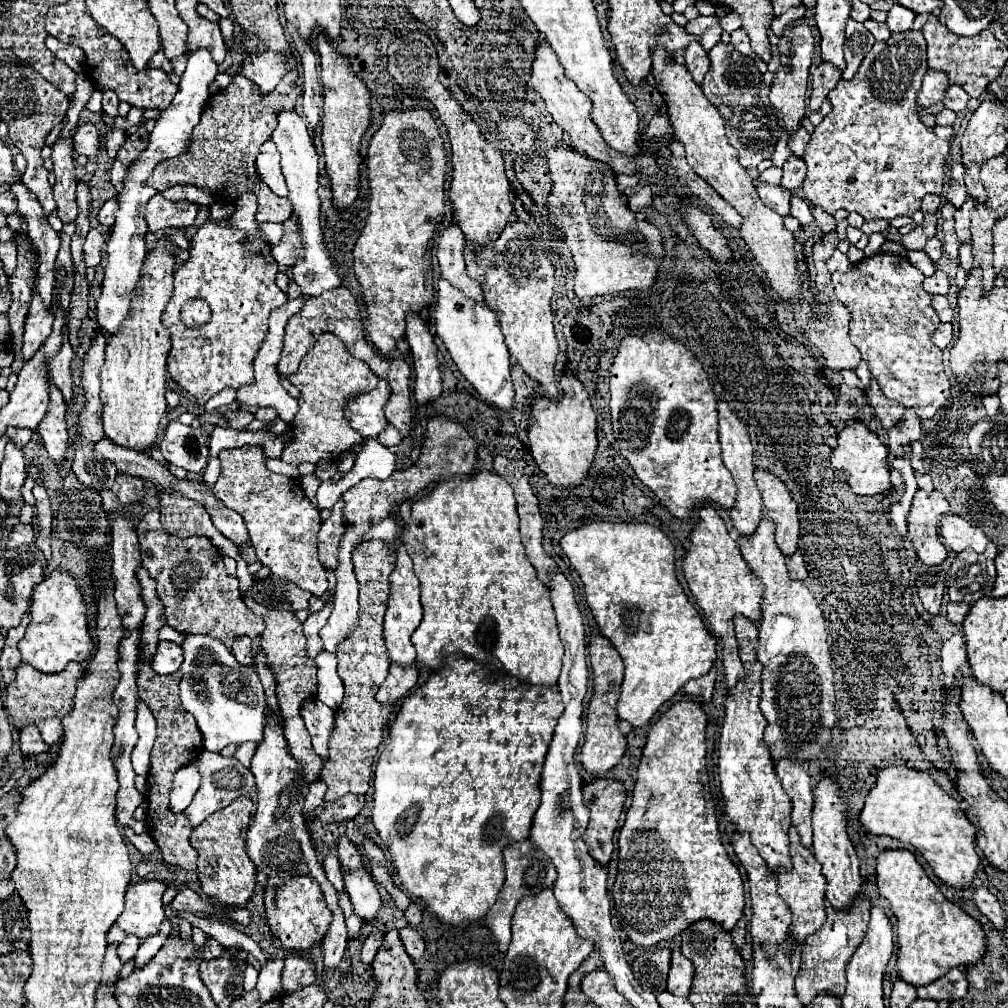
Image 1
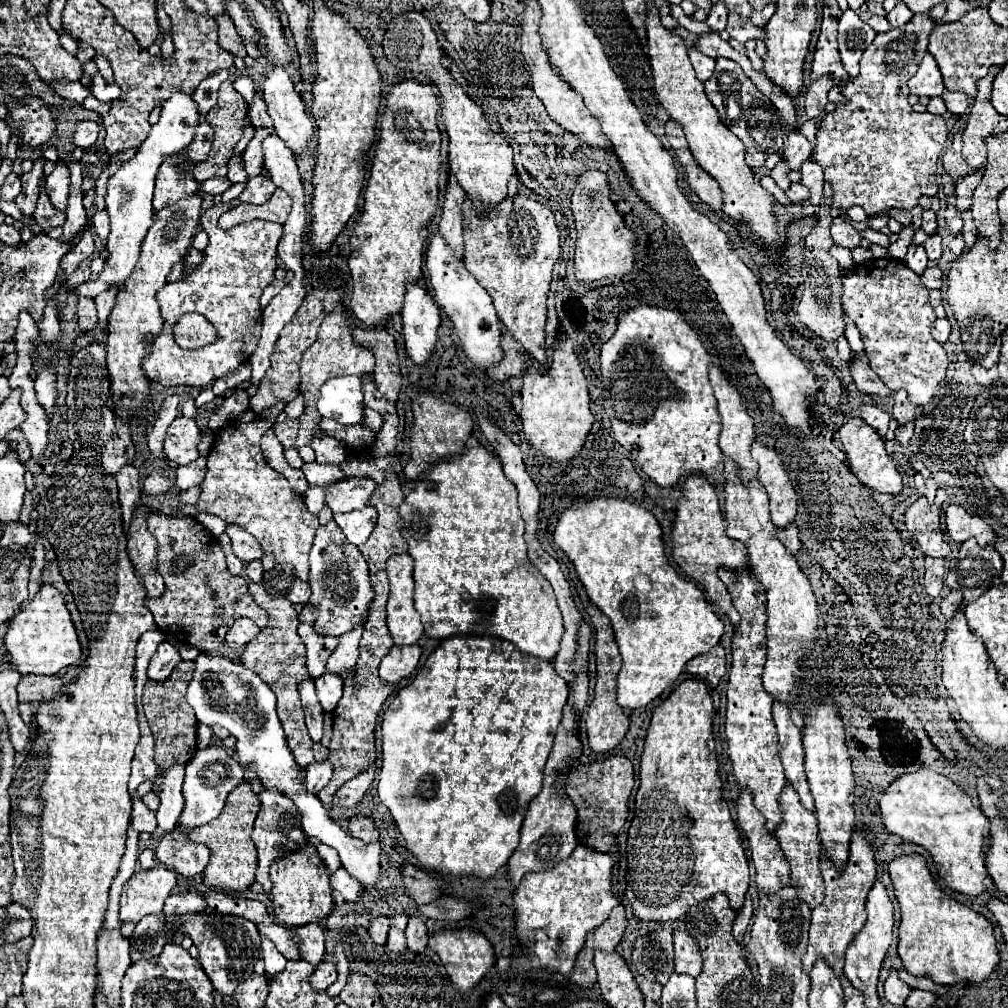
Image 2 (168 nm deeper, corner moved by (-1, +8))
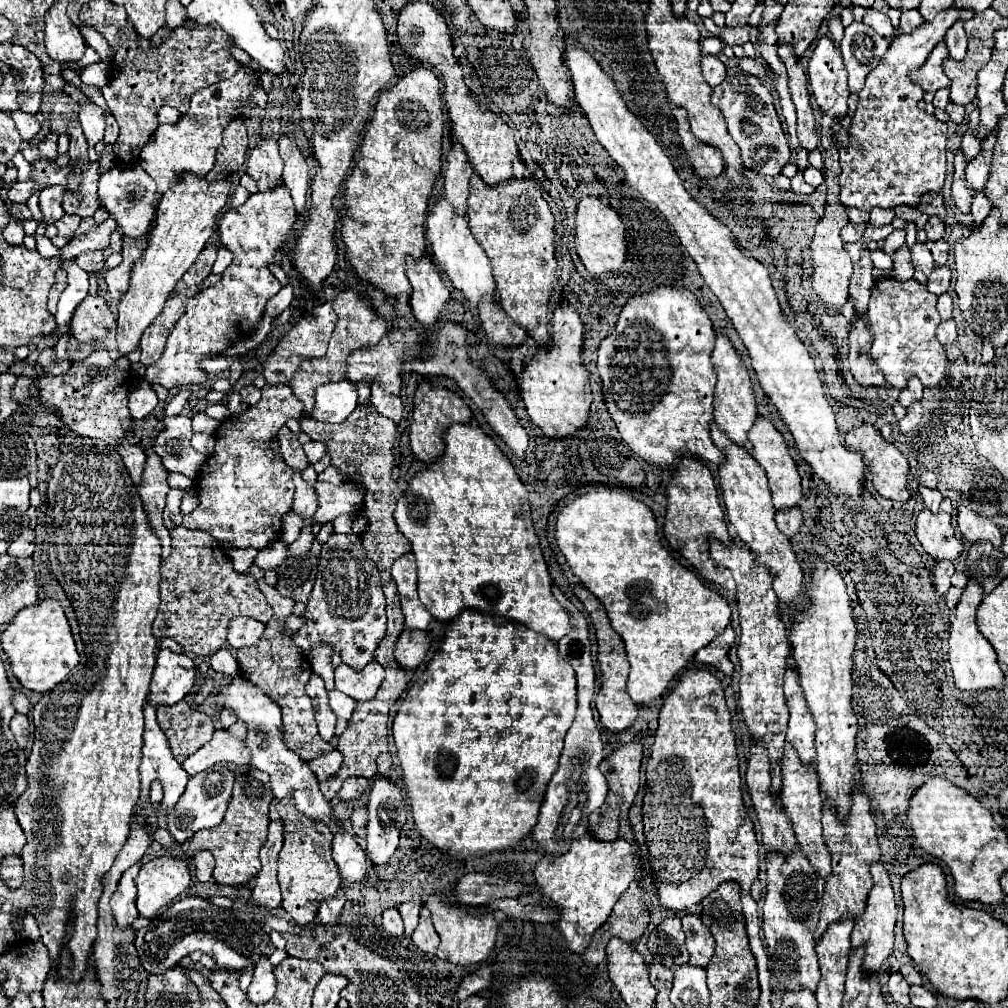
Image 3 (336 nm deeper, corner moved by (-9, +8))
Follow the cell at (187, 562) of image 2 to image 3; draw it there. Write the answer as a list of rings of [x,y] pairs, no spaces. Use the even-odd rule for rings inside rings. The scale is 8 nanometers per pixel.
[[[174,527],[172,553],[162,561],[160,573],[160,611],[152,625],[156,639],[170,637],[186,653],[198,657],[214,655],[226,643],[228,621],[238,615],[250,615],[260,623],[272,619],[272,607],[262,597],[256,579],[250,573],[236,573],[230,557],[222,553],[222,547],[208,533],[192,531],[186,527]]]

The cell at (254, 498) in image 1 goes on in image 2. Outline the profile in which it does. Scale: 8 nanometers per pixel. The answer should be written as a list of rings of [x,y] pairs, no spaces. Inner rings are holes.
[[[278,403],[268,413],[258,415],[250,423],[232,421],[214,433],[214,445],[208,455],[208,469],[202,481],[202,495],[198,505],[182,507],[176,515],[194,517],[198,511],[208,511],[222,517],[226,523],[244,525],[262,545],[264,553],[272,553],[278,563],[290,563],[296,569],[300,581],[308,581],[308,551],[318,529],[318,515],[308,513],[306,503],[298,497],[286,477],[276,473],[264,459],[260,449],[262,435],[276,423],[276,417],[284,411]]]

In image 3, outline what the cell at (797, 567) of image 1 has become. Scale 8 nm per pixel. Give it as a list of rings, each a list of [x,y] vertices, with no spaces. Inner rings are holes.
[[[790,507],[786,511],[778,511],[776,513],[776,523],[778,523],[778,529],[786,537],[792,537],[792,535],[798,533],[798,529],[802,525],[802,511],[798,507]]]

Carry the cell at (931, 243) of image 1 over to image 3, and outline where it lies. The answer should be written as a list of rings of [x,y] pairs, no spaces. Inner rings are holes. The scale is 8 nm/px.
[[[942,239],[942,241],[938,241],[938,243],[928,241],[926,245],[930,245],[930,251],[932,251],[932,255],[934,255],[934,261],[936,261],[938,265],[946,265],[946,259],[948,259],[948,243]]]

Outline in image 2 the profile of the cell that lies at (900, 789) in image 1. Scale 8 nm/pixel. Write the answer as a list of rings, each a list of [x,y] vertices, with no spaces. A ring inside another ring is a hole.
[[[922,767],[914,773],[900,775],[882,793],[880,813],[882,813],[884,825],[890,833],[902,837],[904,841],[912,841],[912,843],[922,845],[932,855],[938,875],[946,881],[946,885],[950,889],[966,893],[966,895],[980,895],[984,891],[982,881],[986,879],[984,859],[986,859],[986,851],[988,851],[988,845],[990,845],[988,843],[990,841],[990,835],[988,835],[990,833],[990,821],[982,813],[982,809],[976,807],[972,803],[972,799],[956,783],[952,783],[948,777],[944,777],[944,775],[940,775],[932,769],[926,769],[926,767]]]

